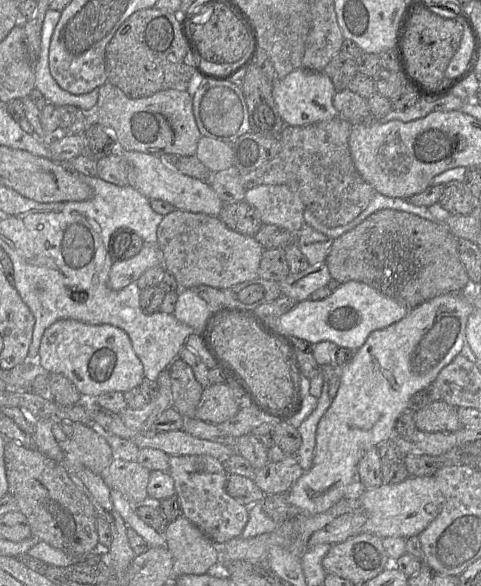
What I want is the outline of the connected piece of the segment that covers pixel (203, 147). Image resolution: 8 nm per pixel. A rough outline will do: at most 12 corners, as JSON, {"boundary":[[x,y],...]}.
{"boundary":[[201,136],[195,155],[212,173],[233,168],[232,143]]}

